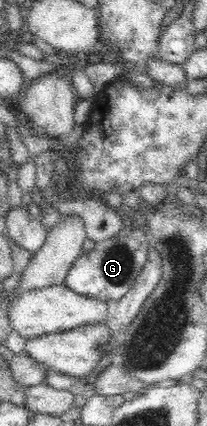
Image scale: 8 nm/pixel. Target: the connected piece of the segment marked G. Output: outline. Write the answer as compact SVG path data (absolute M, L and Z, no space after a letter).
M141 221L141 226L137 224L135 228L124 226L115 236L95 243L94 248L88 253L82 252L69 268L64 284L73 292L83 296L103 301L119 301L131 290L135 278L143 270L148 258L147 250L149 250L149 241L143 222Z

